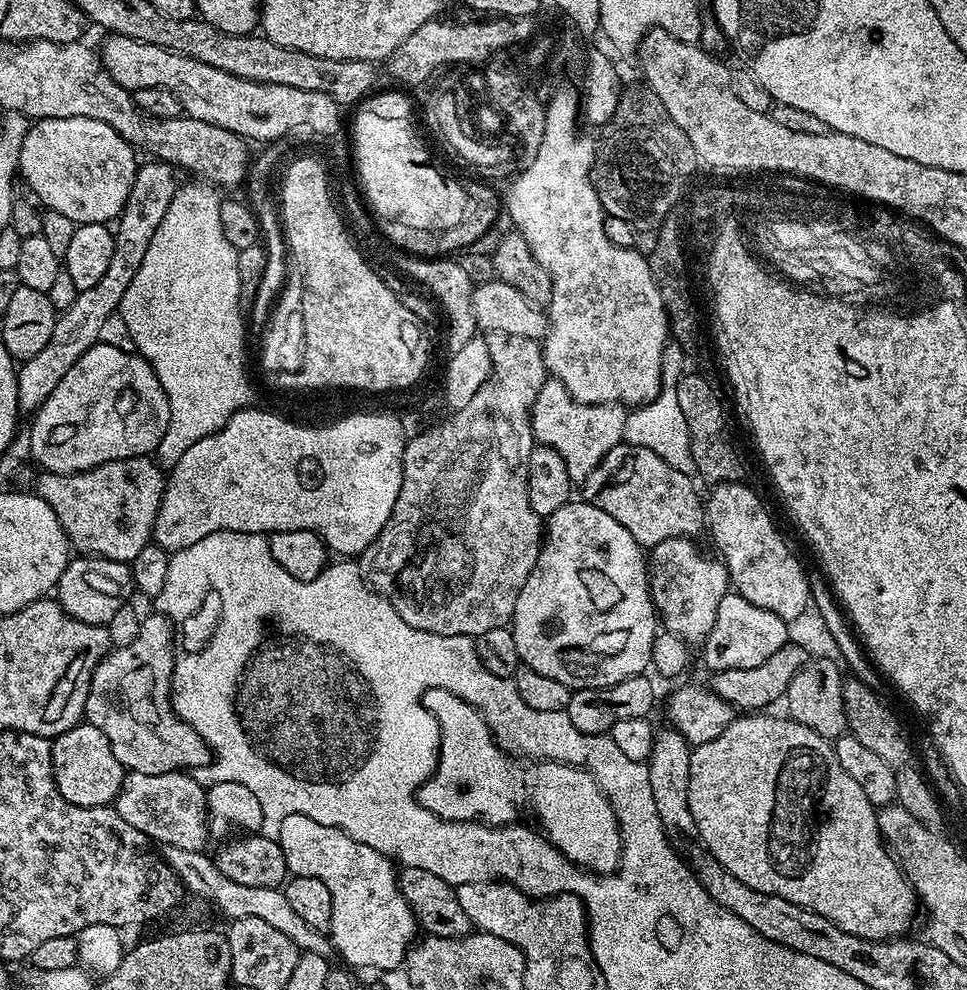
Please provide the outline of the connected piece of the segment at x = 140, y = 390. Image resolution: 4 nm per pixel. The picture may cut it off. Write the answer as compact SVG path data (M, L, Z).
M98 342L90 350L86 350L86 354L82 354L82 358L78 358L78 362L74 362L74 366L70 366L69 372L62 377L62 382L58 382L58 387L55 388L54 394L50 394L50 398L46 398L46 402L42 402L42 406L36 409L31 420L32 425L27 429L30 434L31 459L33 461L37 460L41 464L39 467L45 472L74 474L75 472L85 472L91 468L102 466L106 462L114 462L122 458L134 458L135 456L151 457L155 453L156 447L162 442L162 434L166 434L166 426L170 422L170 402L168 401L168 395L162 390L158 374L152 369L151 362L135 351L118 350L118 346L110 346L109 344Z

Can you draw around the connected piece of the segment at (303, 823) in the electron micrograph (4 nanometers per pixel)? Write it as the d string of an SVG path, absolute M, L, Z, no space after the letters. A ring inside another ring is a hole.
M290 814L290 818L286 818L280 827L279 842L282 846L282 854L286 854L286 866L292 876L305 876L306 878L319 878L326 885L326 890L330 890L330 902L334 904L332 911L332 926L330 929L330 939L338 957L341 956L343 963L349 969L356 968L380 968L379 970L387 970L389 968L398 968L405 963L409 948L412 947L418 936L418 925L414 914L410 910L410 906L406 902L406 898L402 898L400 893L400 881L398 879L398 868L389 857L383 856L378 850L374 850L370 846L366 846L362 842L358 842L354 838L350 838L342 830L338 830L334 826L322 826L322 822L314 822L314 818L306 818L302 814Z

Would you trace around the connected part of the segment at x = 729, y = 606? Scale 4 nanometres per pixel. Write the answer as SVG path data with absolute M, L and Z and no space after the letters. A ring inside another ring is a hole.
M730 590L722 598L718 606L718 615L714 617L714 627L704 639L704 664L709 673L722 670L750 670L750 666L758 666L771 658L784 644L789 643L789 621L778 618L778 614L770 614L770 610L762 610L762 606L754 606L754 602L746 602L734 590Z

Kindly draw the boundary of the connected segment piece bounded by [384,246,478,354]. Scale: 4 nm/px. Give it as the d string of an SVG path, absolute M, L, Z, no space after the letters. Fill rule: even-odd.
M385 247L385 256L393 256L391 263L400 274L407 276L413 283L422 287L436 302L442 306L448 320L446 332L446 346L450 354L458 353L466 344L477 335L476 319L473 310L473 290L475 288L469 272L458 263L457 259L445 258L443 260L418 259L416 256L397 252L394 248Z

